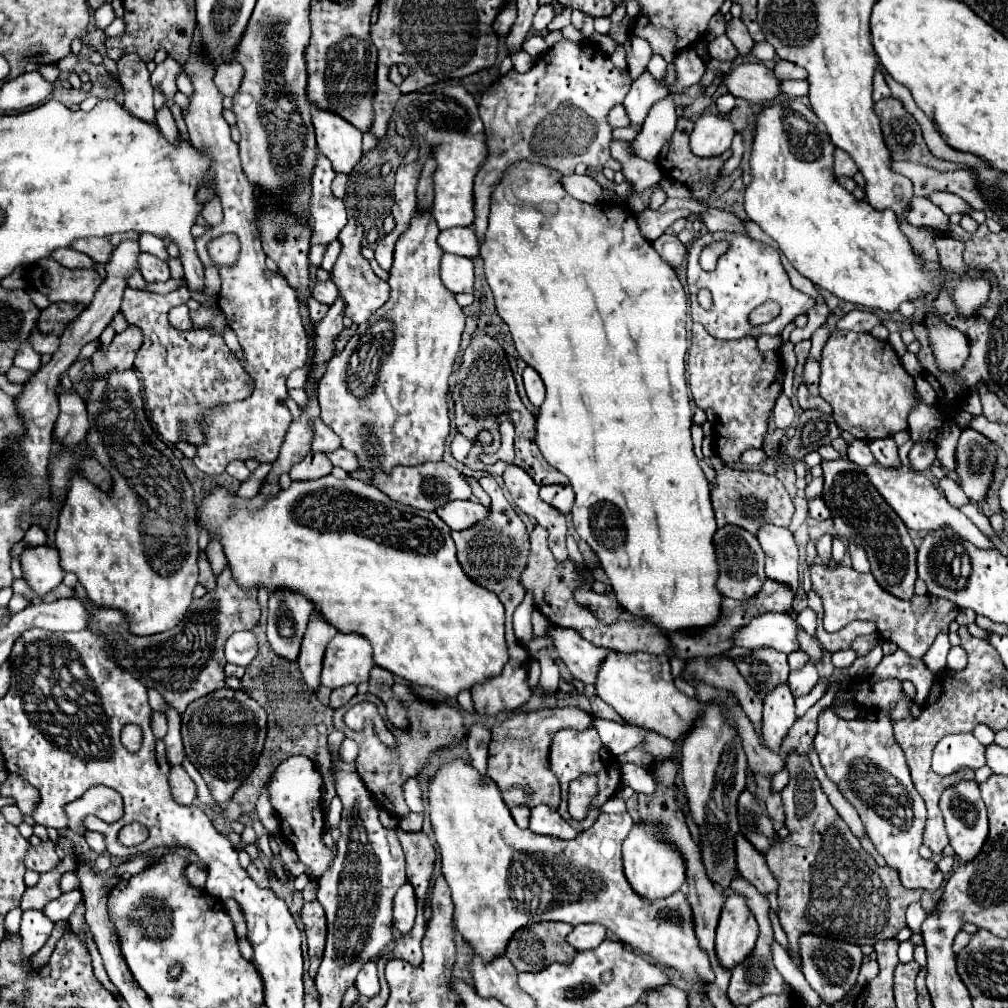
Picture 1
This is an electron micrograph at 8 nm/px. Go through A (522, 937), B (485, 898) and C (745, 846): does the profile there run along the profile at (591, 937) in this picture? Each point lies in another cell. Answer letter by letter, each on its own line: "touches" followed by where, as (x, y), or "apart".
A: touches (567, 941)
B: touches (595, 923)
C: apart

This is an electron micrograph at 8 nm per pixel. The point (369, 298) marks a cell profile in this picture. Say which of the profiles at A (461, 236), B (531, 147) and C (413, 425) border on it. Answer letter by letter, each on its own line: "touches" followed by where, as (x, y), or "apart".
A: apart
B: apart
C: touches (381, 306)

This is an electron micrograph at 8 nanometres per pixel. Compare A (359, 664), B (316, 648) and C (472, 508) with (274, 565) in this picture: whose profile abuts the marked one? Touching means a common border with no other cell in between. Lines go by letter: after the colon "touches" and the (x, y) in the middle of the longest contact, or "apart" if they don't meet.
A: touches (366, 638)
B: touches (326, 619)
C: touches (443, 520)

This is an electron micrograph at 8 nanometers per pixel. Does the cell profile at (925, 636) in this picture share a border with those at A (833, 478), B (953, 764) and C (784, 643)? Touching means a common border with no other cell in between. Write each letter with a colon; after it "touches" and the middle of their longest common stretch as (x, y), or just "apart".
A: touches (888, 591)
B: apart
C: apart

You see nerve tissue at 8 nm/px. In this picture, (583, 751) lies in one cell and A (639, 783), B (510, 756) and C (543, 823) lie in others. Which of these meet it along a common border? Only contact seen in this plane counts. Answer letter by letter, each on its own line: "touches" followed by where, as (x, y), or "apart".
A: touches (621, 775)
B: touches (548, 755)
C: touches (566, 821)

